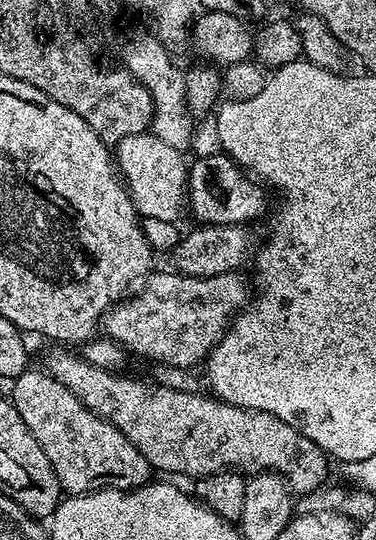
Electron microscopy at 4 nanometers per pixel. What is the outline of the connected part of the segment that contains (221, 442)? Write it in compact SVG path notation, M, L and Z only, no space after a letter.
M55 348L48 356L46 372L69 389L89 412L123 432L150 462L152 471L188 474L191 480L222 470L233 470L244 476L270 472L278 474L299 496L328 485L327 473L332 465L329 455L309 440L309 436L285 424L285 420L277 420L269 412L246 410L187 390L170 390L167 386L154 390L135 378L110 374L105 367L94 366L63 350L66 349Z

